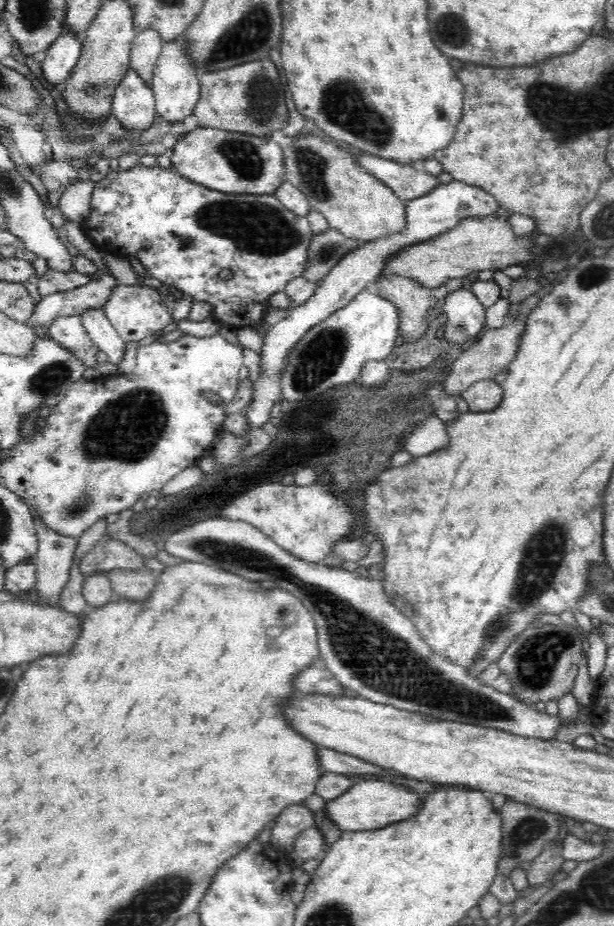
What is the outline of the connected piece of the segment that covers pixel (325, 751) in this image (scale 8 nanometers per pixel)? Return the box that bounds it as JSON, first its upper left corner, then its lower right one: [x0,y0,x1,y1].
[317,746,401,776]

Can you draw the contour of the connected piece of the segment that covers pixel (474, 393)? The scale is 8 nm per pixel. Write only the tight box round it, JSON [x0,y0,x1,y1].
[460,379,503,412]

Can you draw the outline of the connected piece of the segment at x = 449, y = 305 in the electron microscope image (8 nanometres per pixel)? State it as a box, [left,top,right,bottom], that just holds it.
[443,287,485,345]

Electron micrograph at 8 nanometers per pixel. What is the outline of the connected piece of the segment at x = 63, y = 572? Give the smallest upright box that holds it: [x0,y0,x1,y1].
[33,517,78,606]

